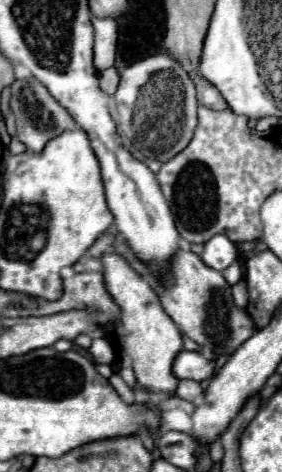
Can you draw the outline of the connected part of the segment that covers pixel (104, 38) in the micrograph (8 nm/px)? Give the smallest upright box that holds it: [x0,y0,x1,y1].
[91,18,117,72]

